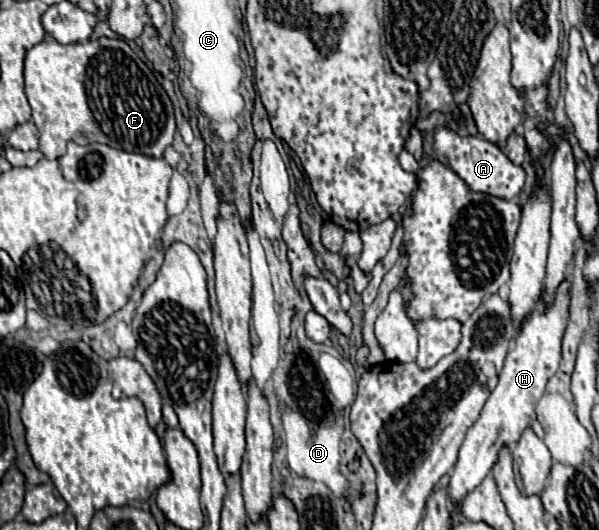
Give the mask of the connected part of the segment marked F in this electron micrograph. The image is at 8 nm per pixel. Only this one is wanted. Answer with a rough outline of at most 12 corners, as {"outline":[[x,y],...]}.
{"outline":[[123,39],[25,57],[39,151],[161,157],[169,95]]}

